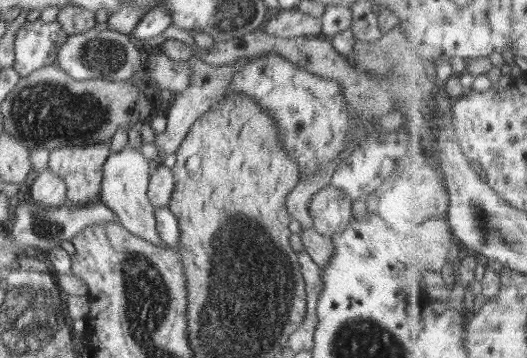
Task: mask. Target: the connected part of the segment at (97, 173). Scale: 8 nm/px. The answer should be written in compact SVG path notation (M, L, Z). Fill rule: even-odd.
M111 144L58 148L50 152L48 168L65 182L69 206L88 206L98 200L102 188L103 164L110 153Z

